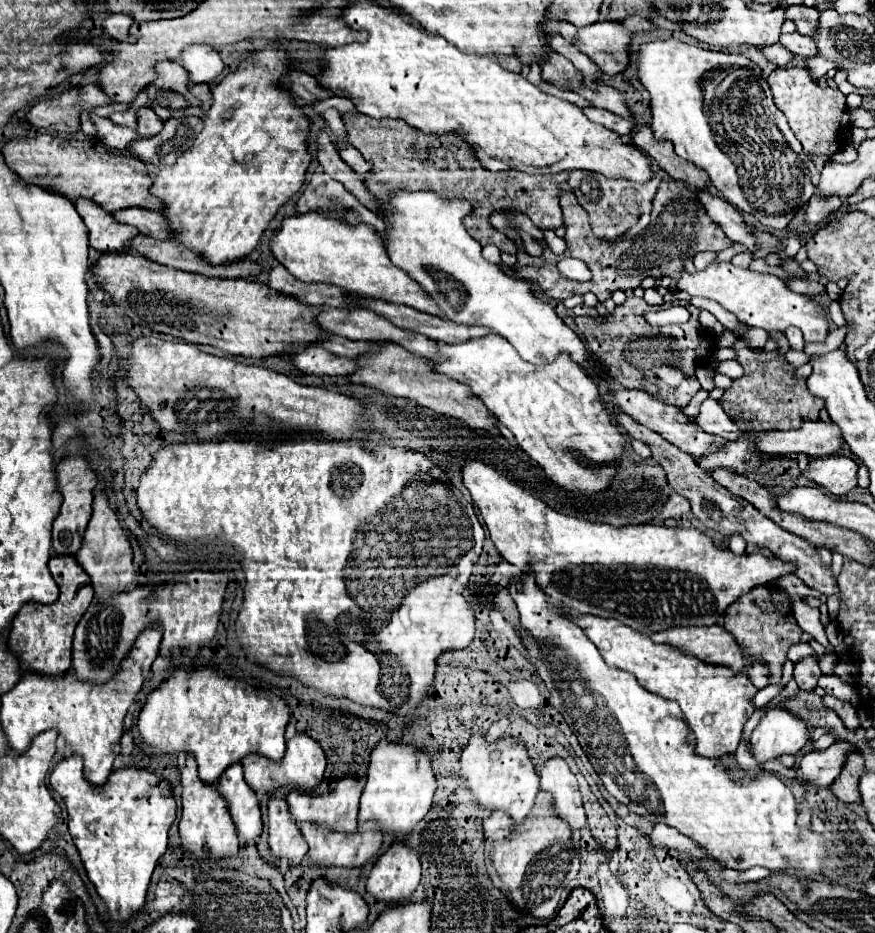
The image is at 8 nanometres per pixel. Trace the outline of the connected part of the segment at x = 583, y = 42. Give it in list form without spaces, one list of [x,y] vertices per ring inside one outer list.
[[[594,22],[592,26],[578,28],[576,36],[572,38],[572,46],[578,48],[582,54],[586,54],[604,74],[618,74],[628,64],[630,38],[632,38],[632,34],[616,22]]]

